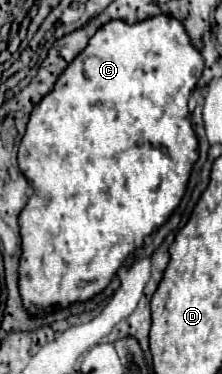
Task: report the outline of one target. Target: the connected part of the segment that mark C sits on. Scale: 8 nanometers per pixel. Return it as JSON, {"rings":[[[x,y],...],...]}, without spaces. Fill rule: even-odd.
{"rings":[[[153,16],[137,24],[127,24],[121,20],[111,20],[105,26],[101,26],[95,36],[89,40],[87,48],[67,66],[67,70],[59,76],[53,92],[49,92],[39,108],[31,112],[27,132],[19,144],[19,168],[25,174],[25,178],[33,186],[33,196],[25,204],[25,208],[19,214],[19,232],[21,232],[21,258],[19,258],[19,292],[23,306],[31,316],[45,316],[53,306],[67,308],[75,302],[85,302],[97,296],[107,288],[111,278],[117,274],[121,264],[135,252],[135,248],[143,246],[143,240],[159,226],[167,222],[167,218],[173,214],[173,210],[179,206],[179,200],[185,192],[191,166],[195,164],[199,150],[197,150],[197,138],[191,128],[187,100],[201,78],[203,72],[203,58],[199,50],[191,44],[191,38],[187,36],[183,24],[175,20],[173,16]]]}

